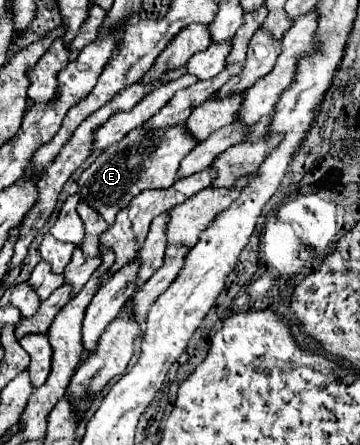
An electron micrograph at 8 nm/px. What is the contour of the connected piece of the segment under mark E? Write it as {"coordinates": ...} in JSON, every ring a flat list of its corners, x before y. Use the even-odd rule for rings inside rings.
{"coordinates":[[177,123,175,127,167,129,137,127,135,131,127,133,127,139,107,147,107,151,103,151,91,163,91,167,83,171,79,179,79,193,83,195,83,201,91,203,91,207,95,207,103,219,113,225,117,213,141,191,171,187,177,179,179,163,197,143,199,141,195,141,195,137,187,131,185,123]]}

